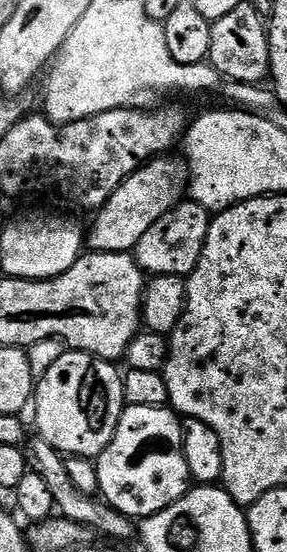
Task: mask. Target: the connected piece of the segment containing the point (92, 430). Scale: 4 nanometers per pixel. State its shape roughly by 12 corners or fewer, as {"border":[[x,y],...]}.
{"border":[[68,350],[37,381],[37,435],[96,458],[126,404],[111,361]]}

